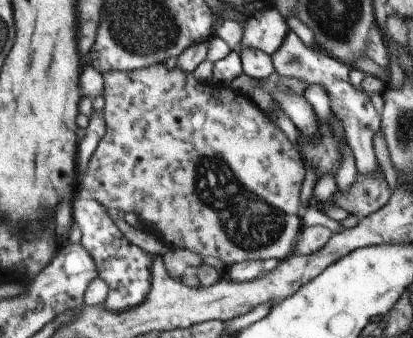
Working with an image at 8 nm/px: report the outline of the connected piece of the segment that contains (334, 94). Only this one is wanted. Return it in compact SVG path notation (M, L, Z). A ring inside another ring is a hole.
M291 29L286 32L286 36L284 36L284 40L282 40L278 50L269 57L274 73L286 76L286 78L304 80L306 85L320 84L326 90L330 110L340 120L340 126L344 130L346 144L348 144L348 148L352 152L357 173L372 174L372 172L376 172L378 163L372 149L372 137L378 131L380 115L374 110L367 95L358 92L359 90L354 90L350 86L348 72L351 68L347 66L347 63L336 60L332 56L320 54L320 52L312 50L309 46L305 46Z

